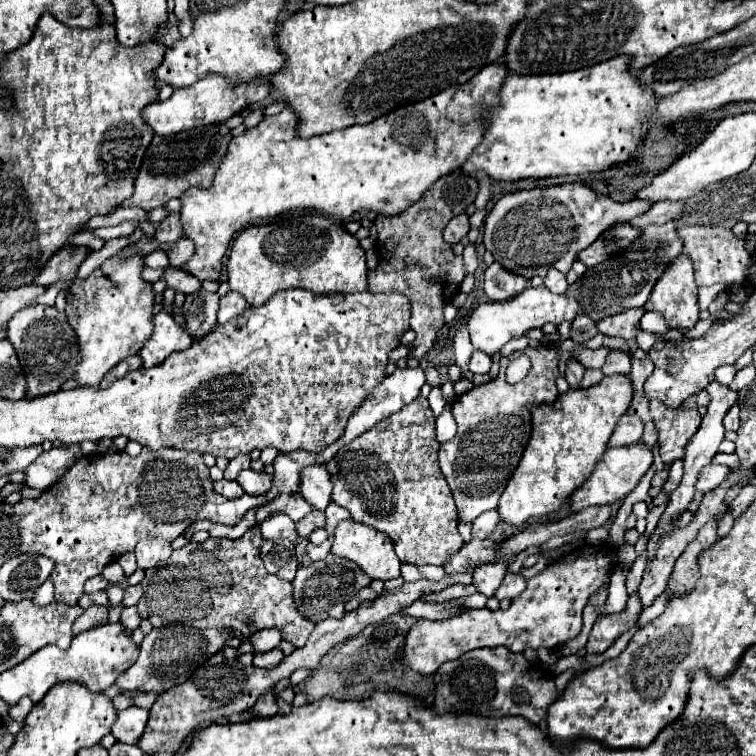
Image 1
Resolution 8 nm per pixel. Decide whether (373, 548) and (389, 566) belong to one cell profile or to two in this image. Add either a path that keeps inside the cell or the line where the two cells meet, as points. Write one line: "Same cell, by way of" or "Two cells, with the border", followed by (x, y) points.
Same cell, by way of (383, 556)

